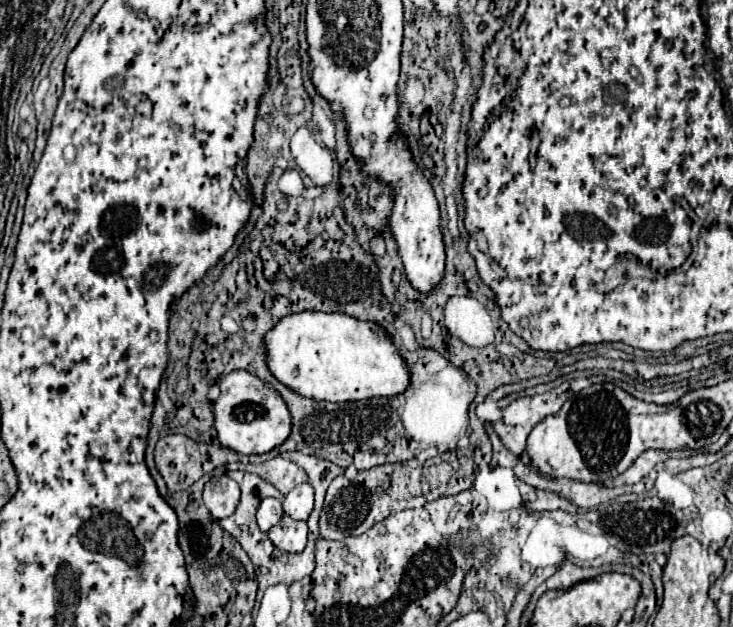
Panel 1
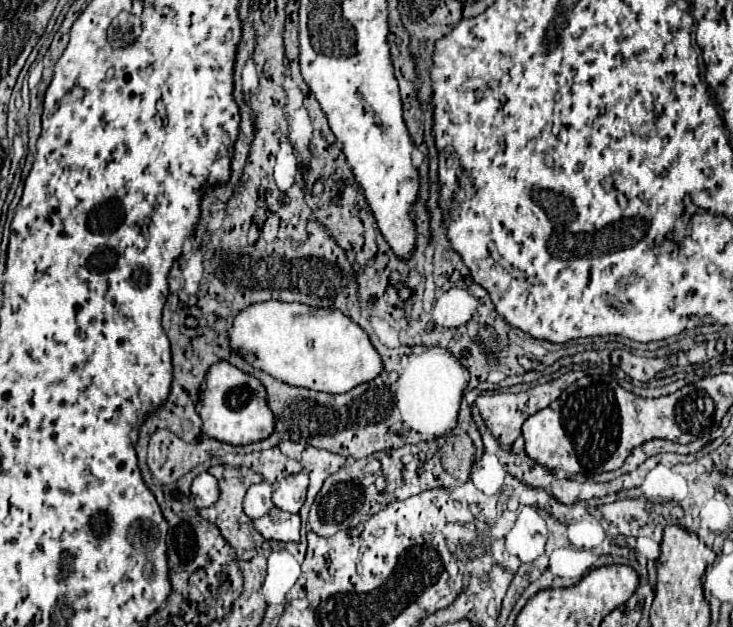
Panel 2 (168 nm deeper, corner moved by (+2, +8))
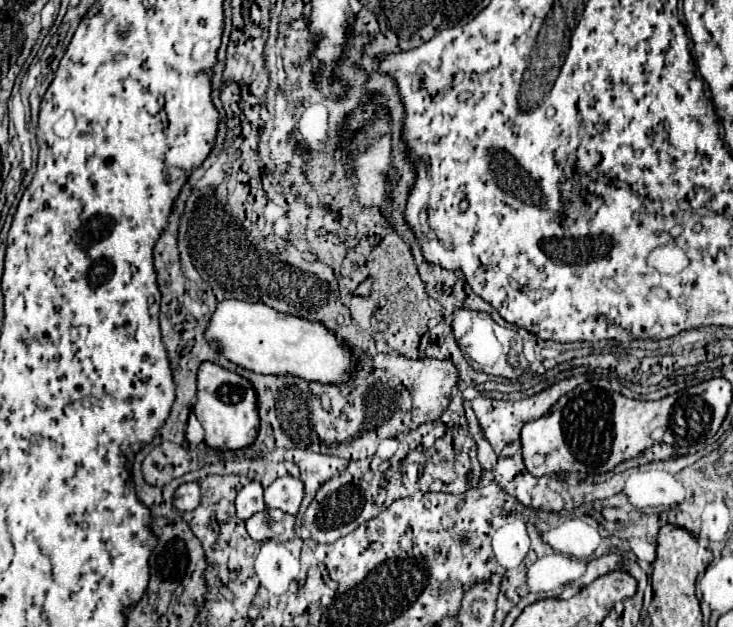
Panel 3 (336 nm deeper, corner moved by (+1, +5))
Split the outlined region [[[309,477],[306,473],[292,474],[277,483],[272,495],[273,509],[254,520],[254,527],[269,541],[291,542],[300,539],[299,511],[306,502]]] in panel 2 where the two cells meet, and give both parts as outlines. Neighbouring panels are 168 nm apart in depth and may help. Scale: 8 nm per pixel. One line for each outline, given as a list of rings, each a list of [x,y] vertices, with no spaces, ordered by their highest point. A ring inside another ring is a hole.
[[[306,473],[292,474],[277,483],[272,495],[275,507],[288,513],[299,514],[300,508],[306,502],[309,477]]]
[[[274,506],[266,515],[254,520],[254,527],[271,542],[296,542],[300,539],[300,520],[299,514],[288,513]]]

